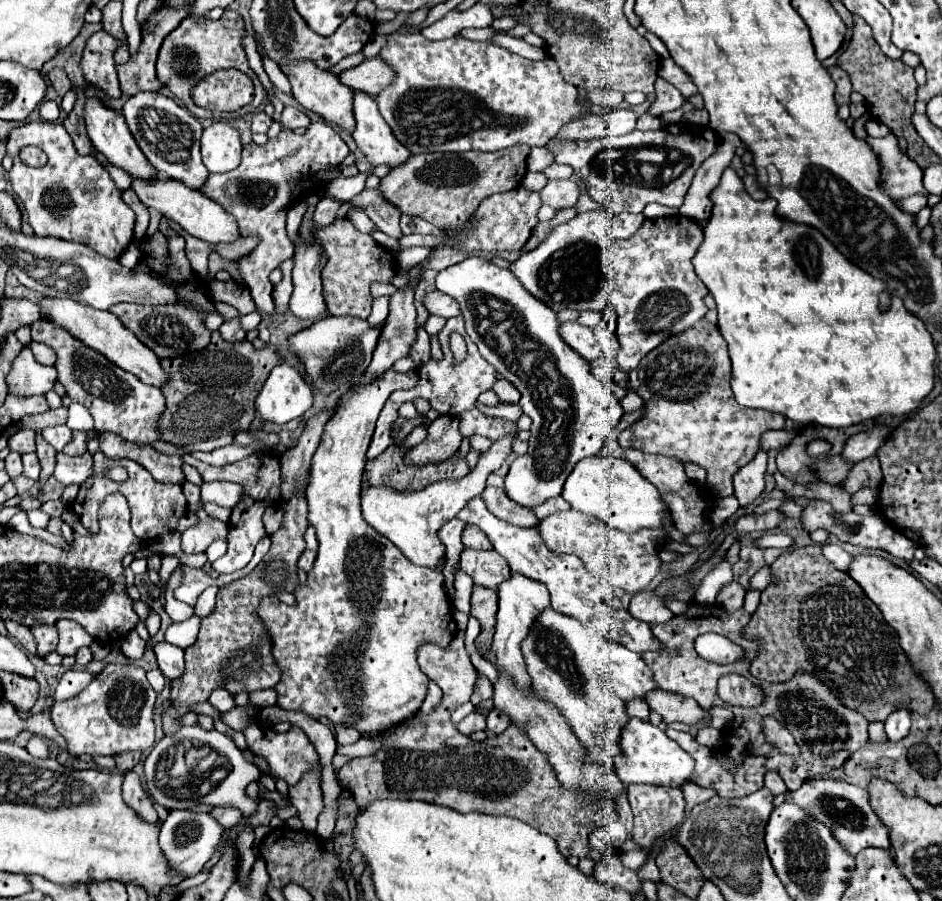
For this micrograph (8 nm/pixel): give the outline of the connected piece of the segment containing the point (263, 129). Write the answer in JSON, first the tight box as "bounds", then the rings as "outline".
{"bounds":[252,113,272,133],"outline":[[[258,113],[252,119],[252,133],[268,133],[272,119],[266,113]]]}

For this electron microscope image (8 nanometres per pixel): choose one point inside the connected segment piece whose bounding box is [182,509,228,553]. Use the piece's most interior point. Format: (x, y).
(195, 539)

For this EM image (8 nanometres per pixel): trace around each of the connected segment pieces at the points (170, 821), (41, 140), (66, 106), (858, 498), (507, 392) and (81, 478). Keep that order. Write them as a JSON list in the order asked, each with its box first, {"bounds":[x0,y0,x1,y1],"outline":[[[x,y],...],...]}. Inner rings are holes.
[{"bounds":[158,809,224,879],"outline":[[[188,809],[170,811],[168,819],[162,823],[158,837],[160,849],[164,857],[168,857],[166,859],[170,865],[168,875],[172,879],[188,879],[198,875],[206,865],[206,861],[214,855],[214,849],[222,837],[222,831],[224,827],[216,823],[208,813],[192,813]]]},{"bounds":[6,121,136,259],"outline":[[[32,121],[32,123],[24,123],[24,125],[14,127],[10,131],[10,135],[8,135],[6,155],[14,161],[14,165],[10,169],[12,189],[20,197],[20,201],[24,203],[24,209],[28,211],[28,223],[34,229],[36,235],[82,243],[82,245],[90,247],[92,251],[96,251],[98,255],[104,255],[108,259],[118,259],[124,253],[124,249],[132,243],[132,239],[134,239],[134,223],[136,223],[134,211],[122,201],[122,191],[114,185],[114,181],[108,175],[108,171],[92,155],[80,155],[76,151],[76,147],[74,147],[70,135],[66,133],[66,129],[60,123]],[[24,145],[36,145],[44,153],[50,153],[48,163],[44,167],[38,167],[38,169],[24,165],[20,161],[20,157],[18,157],[18,151]]]},{"bounds":[60,83,90,113],"outline":[[[86,83],[82,89],[72,89],[64,99],[62,99],[62,103],[60,103],[60,107],[66,111],[66,113],[70,113],[72,111],[72,107],[74,107],[74,103],[76,103],[76,99],[78,99],[78,91],[86,91],[90,85]]]},{"bounds":[852,487,880,505],"outline":[[[864,487],[864,489],[860,489],[858,493],[852,495],[852,505],[858,505],[858,503],[864,503],[864,505],[878,505],[878,497],[880,497],[880,489]]]},{"bounds":[494,379,520,403],"outline":[[[506,379],[496,381],[494,391],[496,391],[496,395],[500,397],[500,401],[502,401],[502,403],[518,403],[518,399],[520,399],[518,389],[516,389],[512,383],[508,383]]]},{"bounds":[54,453,92,485],"outline":[[[64,453],[56,455],[56,469],[54,477],[62,485],[72,485],[72,483],[84,483],[88,477],[92,477],[92,455],[84,453],[80,457],[68,457]]]}]

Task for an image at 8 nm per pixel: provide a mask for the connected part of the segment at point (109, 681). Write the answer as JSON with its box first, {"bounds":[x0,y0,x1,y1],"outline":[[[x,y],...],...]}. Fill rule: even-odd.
{"bounds":[52,663,156,755],"outline":[[[108,663],[74,699],[54,703],[52,721],[66,737],[72,755],[118,755],[136,749],[144,751],[154,745],[154,701],[156,691],[150,687],[142,667],[132,663]]]}

